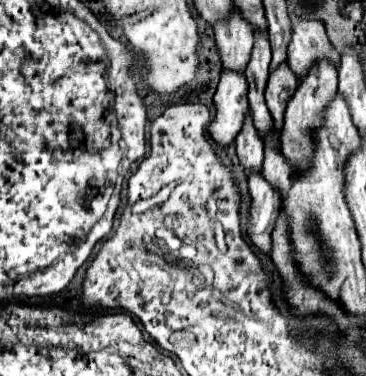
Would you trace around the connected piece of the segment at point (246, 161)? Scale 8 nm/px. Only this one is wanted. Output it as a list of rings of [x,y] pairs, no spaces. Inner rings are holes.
[[[247,114],[245,126],[241,134],[235,140],[237,146],[237,156],[245,172],[261,172],[263,168],[263,142],[259,140],[253,124],[251,124],[251,114]]]

